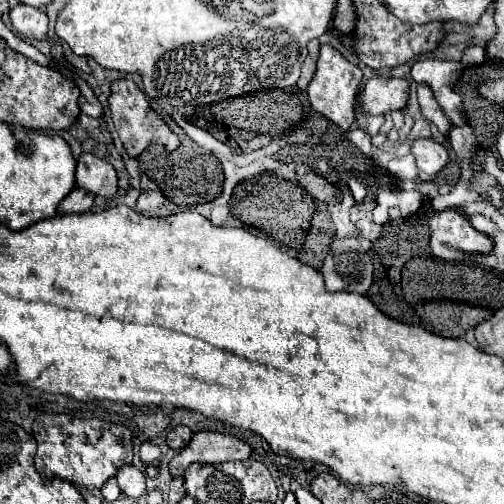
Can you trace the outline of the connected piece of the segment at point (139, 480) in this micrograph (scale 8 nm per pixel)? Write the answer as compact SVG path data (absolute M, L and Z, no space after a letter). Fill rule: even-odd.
M132 464L120 468L118 474L116 474L116 478L118 478L120 490L122 490L126 496L142 496L142 494L146 494L144 474L142 474L138 468L132 468Z

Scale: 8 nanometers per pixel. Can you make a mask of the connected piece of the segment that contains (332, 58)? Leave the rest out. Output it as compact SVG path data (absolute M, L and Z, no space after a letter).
M322 44L320 46L320 58L318 58L318 68L316 74L308 86L308 98L310 104L316 112L324 114L328 120L332 120L334 124L338 124L340 128L348 130L352 126L352 122L356 120L356 96L361 87L362 71L356 64L348 62L342 52L338 52L334 46L330 44Z

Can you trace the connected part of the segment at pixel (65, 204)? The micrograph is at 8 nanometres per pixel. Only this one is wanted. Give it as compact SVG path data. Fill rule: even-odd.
M74 188L60 204L58 204L58 212L62 214L72 214L72 212L86 212L90 210L94 200L94 194L82 188Z

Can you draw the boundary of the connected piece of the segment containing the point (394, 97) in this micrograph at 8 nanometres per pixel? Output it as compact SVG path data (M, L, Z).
M372 78L362 92L362 104L368 114L388 114L402 110L410 98L410 82L404 78Z

